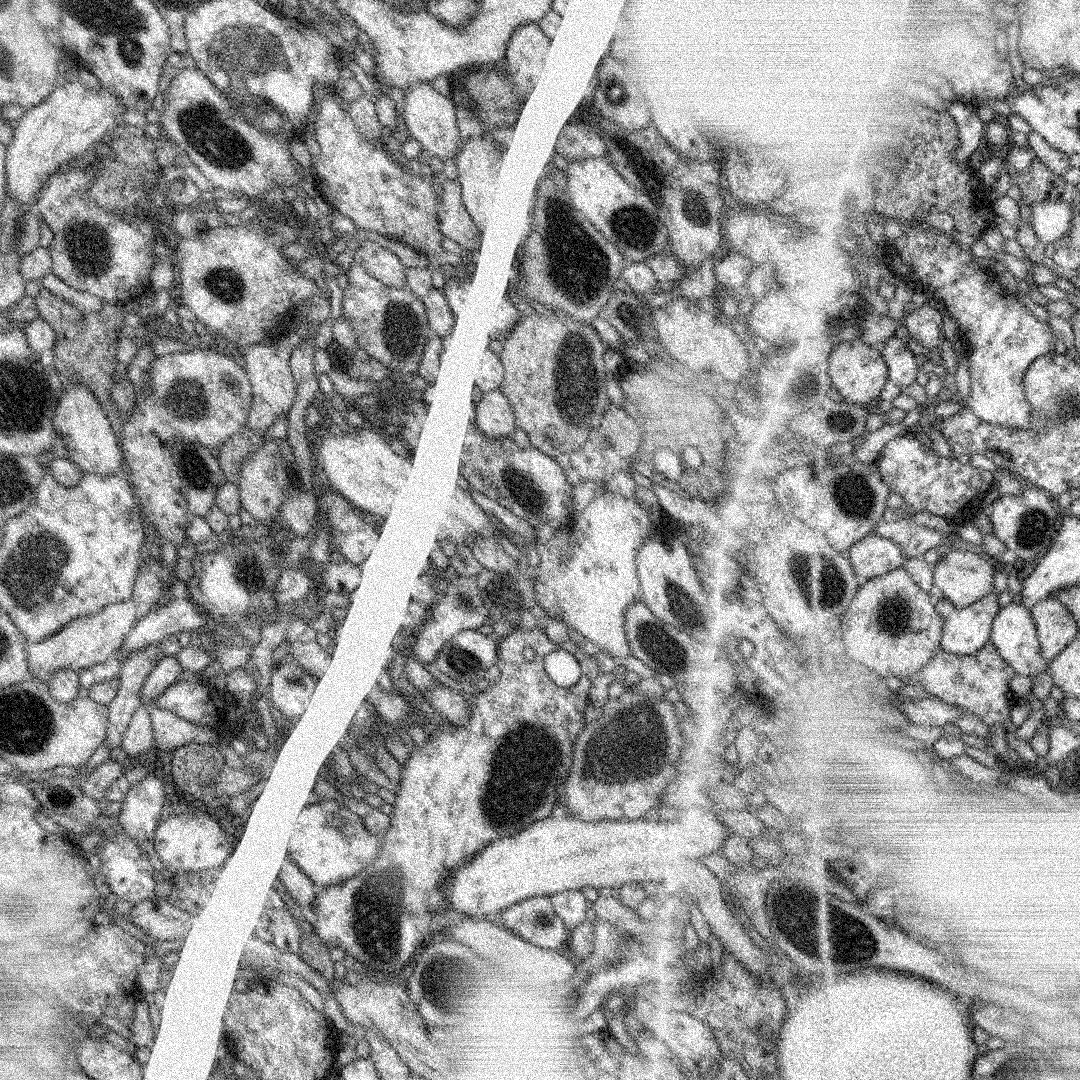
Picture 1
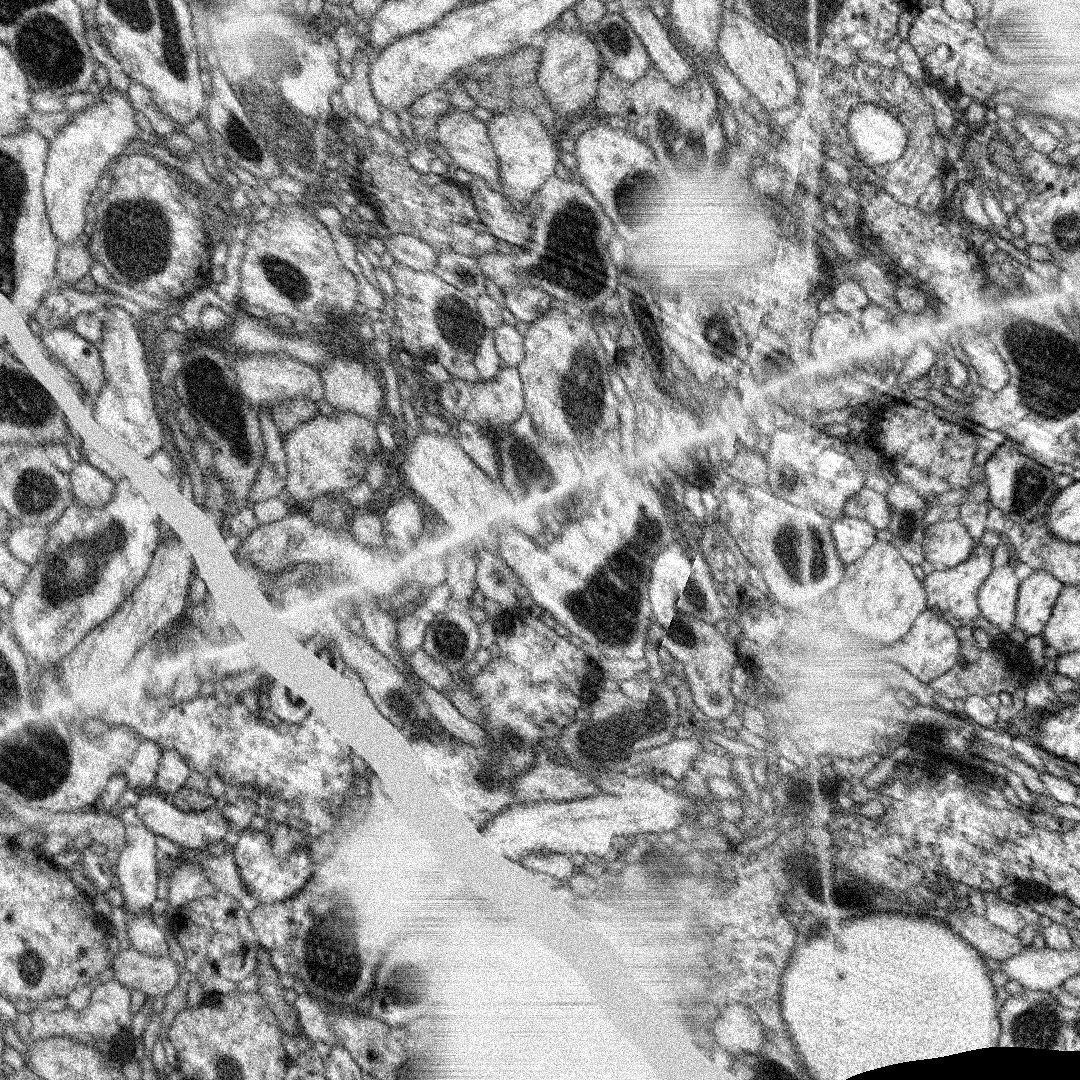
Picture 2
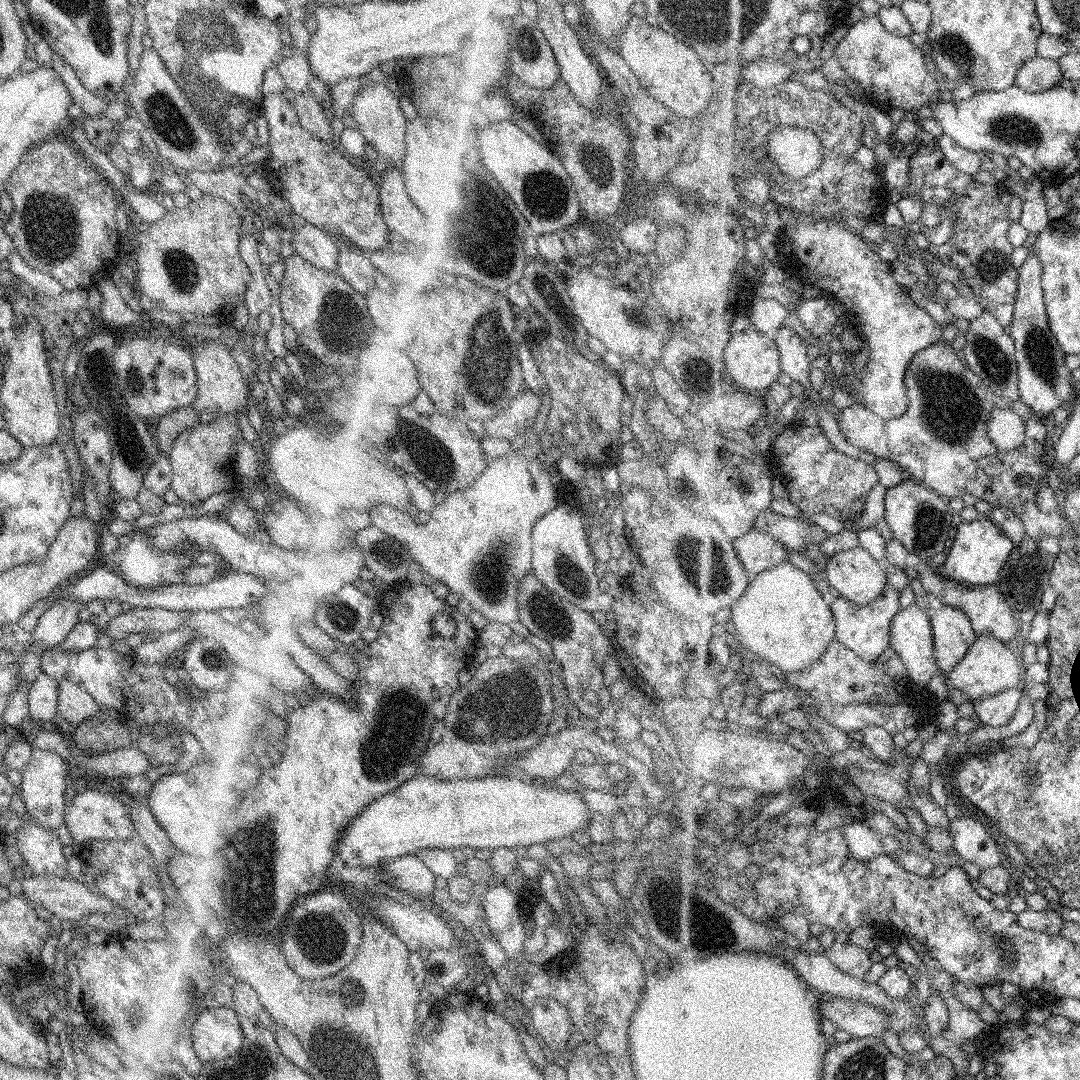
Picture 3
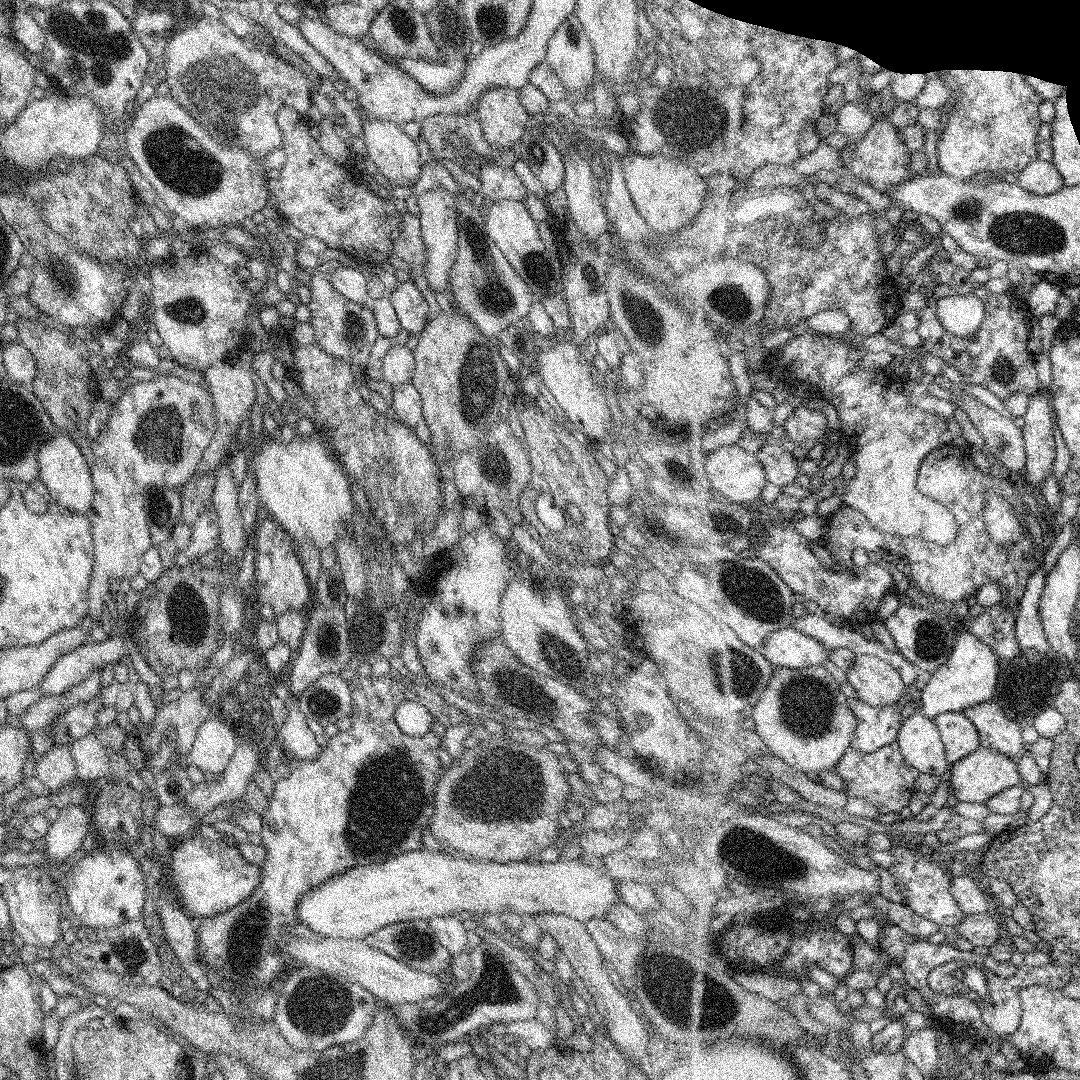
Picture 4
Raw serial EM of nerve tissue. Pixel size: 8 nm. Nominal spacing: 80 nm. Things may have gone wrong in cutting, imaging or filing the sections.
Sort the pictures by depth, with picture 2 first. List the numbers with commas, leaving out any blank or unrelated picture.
2, 3, 1, 4

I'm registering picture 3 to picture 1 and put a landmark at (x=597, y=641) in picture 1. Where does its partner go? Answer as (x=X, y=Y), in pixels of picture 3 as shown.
(x=476, y=599)

